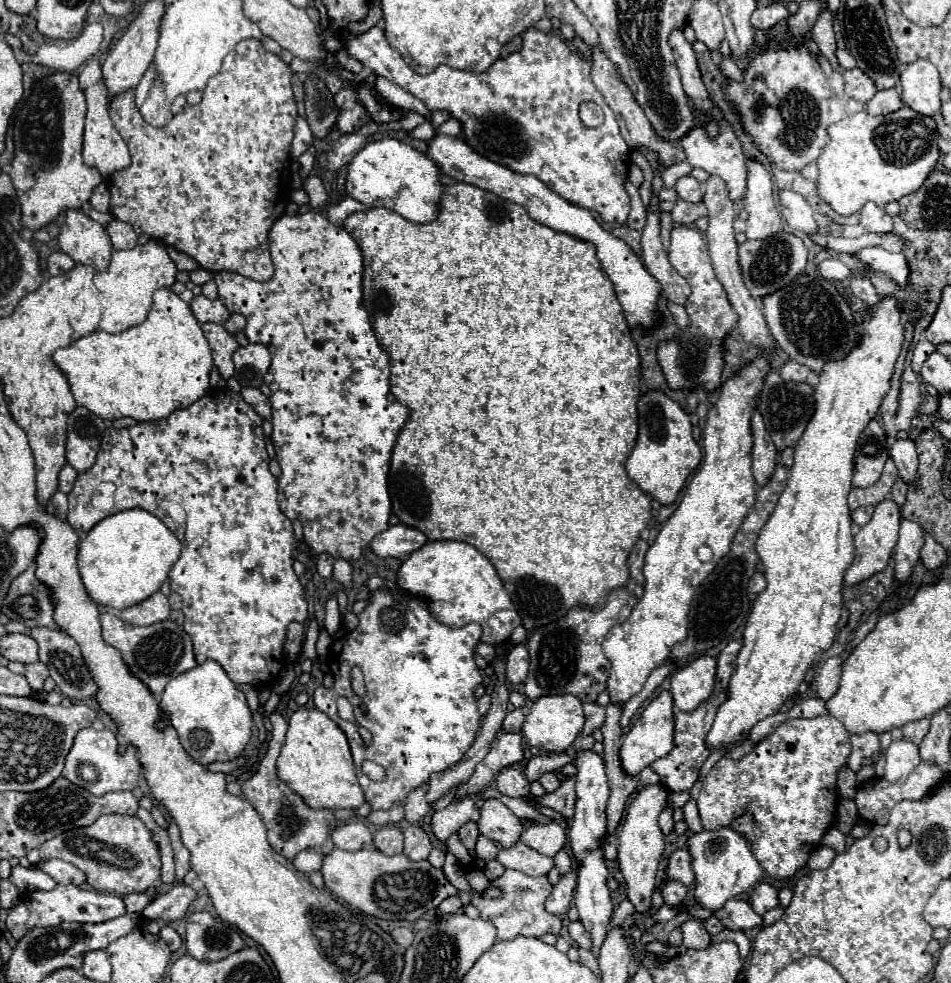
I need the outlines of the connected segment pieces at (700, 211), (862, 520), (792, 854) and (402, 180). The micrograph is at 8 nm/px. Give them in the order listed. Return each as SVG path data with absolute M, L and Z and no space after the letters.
M678 200L674 210L672 210L672 220L676 224L694 224L698 218L706 216L706 208L704 202L686 202L686 200Z
M862 506L862 508L858 508L858 510L852 514L854 524L856 524L856 526L864 526L864 524L868 524L870 518L872 518L872 512L874 512L872 506Z
M824 714L816 718L786 720L776 728L774 734L758 742L754 750L744 758L732 760L724 756L710 770L710 774L704 780L702 792L696 800L702 826L704 830L720 830L720 828L736 830L750 842L752 854L764 868L766 876L774 880L788 880L800 868L806 866L814 846L836 822L838 816L836 780L838 772L846 766L848 756L850 756L850 734L834 716Z
M382 138L378 142L366 144L350 162L346 190L354 200L366 206L382 206L398 212L410 222L432 222L438 216L440 196L444 186L440 182L442 170L424 152L400 142L398 138Z

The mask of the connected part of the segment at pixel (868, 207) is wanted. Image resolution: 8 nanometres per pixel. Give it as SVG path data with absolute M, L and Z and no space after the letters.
M874 202L864 204L860 210L860 224L866 228L866 232L892 232L892 216L888 216L884 208L876 206Z

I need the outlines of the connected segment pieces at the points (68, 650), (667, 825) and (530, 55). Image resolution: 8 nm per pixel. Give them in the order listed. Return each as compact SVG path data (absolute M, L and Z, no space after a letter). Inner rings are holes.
M32 628L30 636L34 636L34 640L40 646L40 662L48 666L52 680L56 682L56 686L64 696L68 696L70 700L90 700L98 694L98 684L92 680L92 674L84 662L80 646L72 636L68 636L62 630L50 630L50 628Z
M668 804L668 806L662 810L660 818L658 818L658 822L660 822L660 828L662 828L662 832L664 832L664 834L670 834L670 832L672 832L672 828L674 828L672 812L674 812L674 808L672 808L672 804Z
M374 26L360 36L344 38L342 30L336 30L334 34L340 38L342 48L352 58L362 62L366 68L370 68L378 76L384 76L390 82L394 82L394 84L402 86L404 90L408 90L410 94L414 94L418 100L422 100L426 104L428 110L450 112L450 116L462 124L464 142L480 156L484 156L496 164L502 164L514 172L538 176L556 194L560 194L562 198L566 198L568 202L572 202L576 206L598 212L602 216L602 220L606 220L606 222L618 222L618 224L626 222L626 218L630 214L630 196L624 188L624 182L628 178L628 166L630 166L628 146L620 134L614 112L608 108L608 104L604 102L604 98L592 84L590 62L584 60L560 36L550 34L550 32L540 32L536 28L528 28L522 34L522 50L512 52L506 58L498 58L482 74L456 70L450 66L438 66L432 74L422 76L422 74L416 74L396 50L392 50L392 46L388 44L384 30L380 26ZM586 100L598 102L598 106L602 106L602 110L606 114L606 122L600 128L586 128L580 122L578 106L580 106L580 102L586 102Z

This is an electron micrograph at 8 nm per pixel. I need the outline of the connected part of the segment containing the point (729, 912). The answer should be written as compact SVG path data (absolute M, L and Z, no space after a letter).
M732 898L714 914L728 930L750 930L762 924L762 918L752 910L752 906L740 898Z

